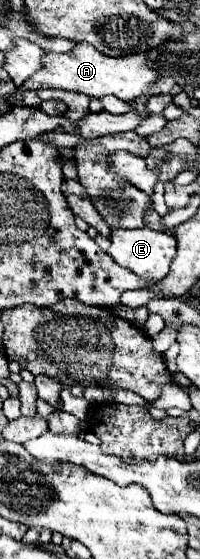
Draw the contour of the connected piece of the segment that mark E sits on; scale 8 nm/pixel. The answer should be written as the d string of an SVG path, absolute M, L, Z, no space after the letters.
M148 227L142 229L118 229L112 231L110 235L110 249L108 255L120 265L126 267L130 271L134 271L136 275L144 275L148 279L164 279L164 275L170 273L170 263L176 255L176 239L168 233L160 233Z

